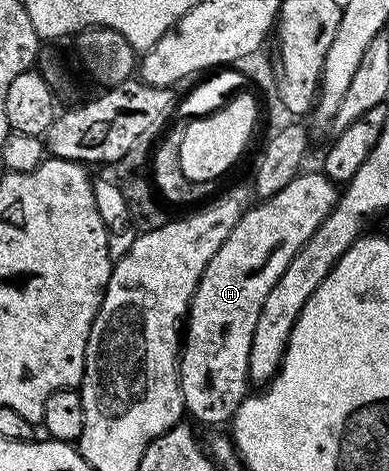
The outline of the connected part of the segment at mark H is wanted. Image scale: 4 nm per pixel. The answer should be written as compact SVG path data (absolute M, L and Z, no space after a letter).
M303 171L283 187L276 195L251 204L243 213L240 223L232 227L232 235L224 239L220 251L212 255L204 275L199 279L194 296L190 298L188 316L184 321L184 340L180 345L178 359L178 378L182 388L182 404L185 412L206 425L222 425L233 418L240 403L248 395L248 351L252 351L252 331L256 331L256 319L260 319L260 307L268 291L276 284L276 279L284 275L284 267L292 263L296 251L320 223L324 223L332 208L332 182L325 173Z

